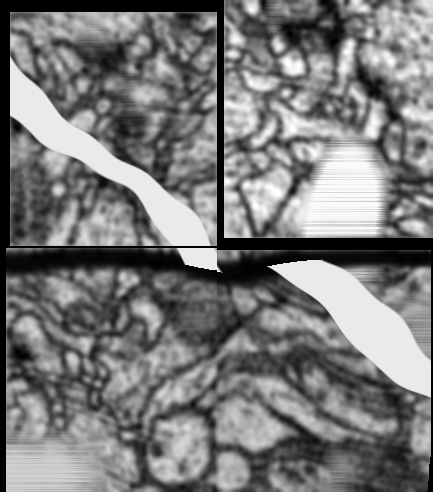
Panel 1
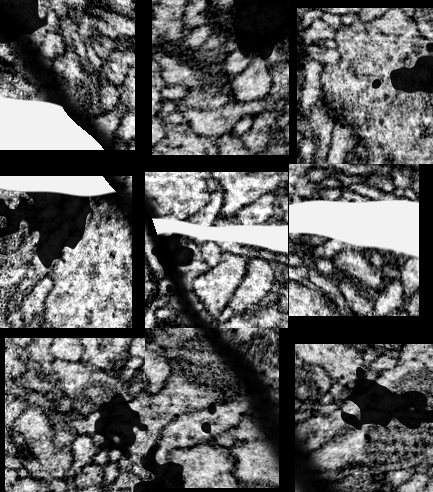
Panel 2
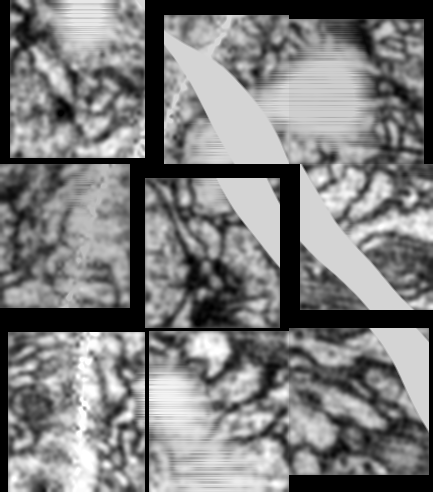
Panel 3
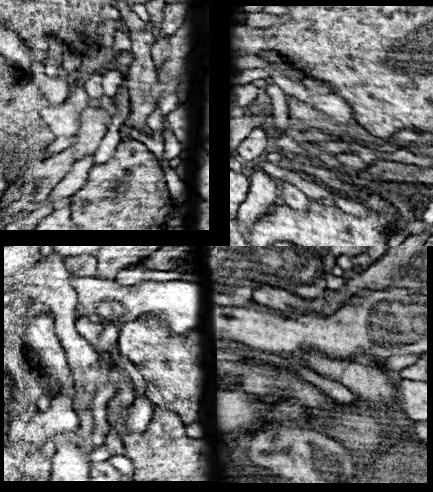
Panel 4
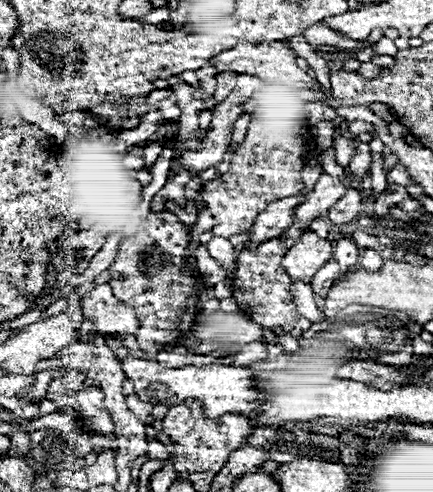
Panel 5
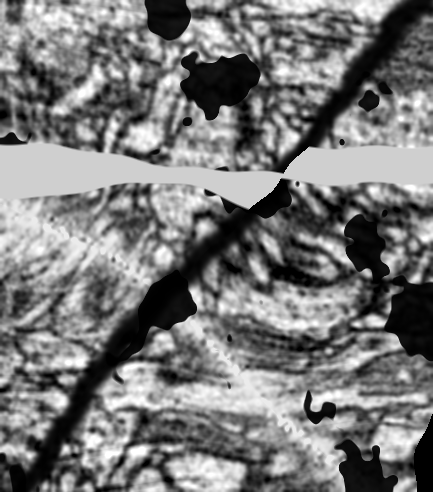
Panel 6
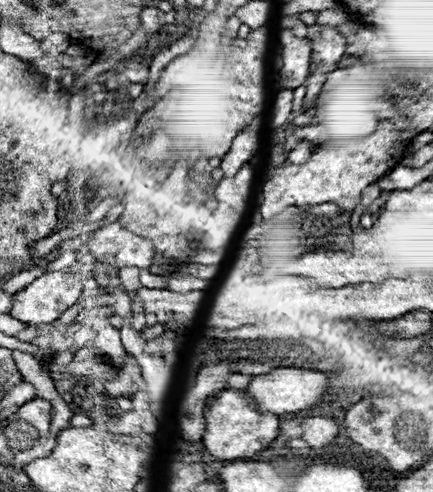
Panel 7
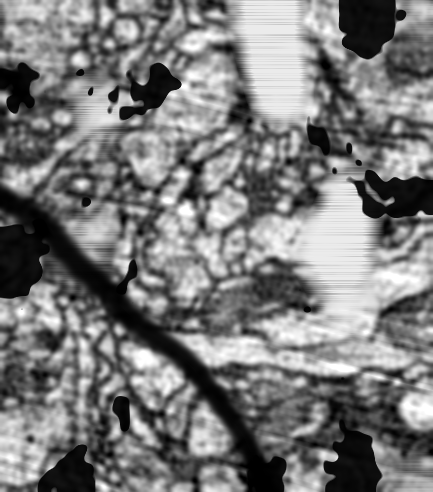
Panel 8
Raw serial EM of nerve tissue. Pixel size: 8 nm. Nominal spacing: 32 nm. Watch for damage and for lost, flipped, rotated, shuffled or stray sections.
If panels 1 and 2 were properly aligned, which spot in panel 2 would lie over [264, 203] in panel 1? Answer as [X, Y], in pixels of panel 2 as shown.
[219, 293]

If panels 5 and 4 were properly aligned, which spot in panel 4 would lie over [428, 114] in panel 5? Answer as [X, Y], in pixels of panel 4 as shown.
[328, 61]

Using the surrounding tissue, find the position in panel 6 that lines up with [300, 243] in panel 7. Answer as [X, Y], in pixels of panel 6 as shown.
[248, 355]

